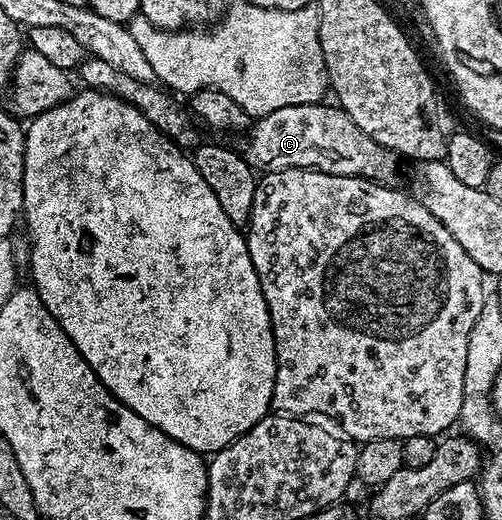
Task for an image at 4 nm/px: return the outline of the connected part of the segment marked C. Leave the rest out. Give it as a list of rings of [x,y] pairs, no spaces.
[[[326,101],[313,104],[293,104],[289,108],[277,108],[277,112],[269,112],[264,118],[254,119],[249,133],[246,135],[247,147],[242,147],[243,159],[256,172],[268,174],[281,172],[285,168],[301,168],[302,170],[316,170],[329,172],[333,176],[355,176],[356,178],[370,178],[372,182],[384,184],[394,183],[399,174],[400,155],[393,153],[389,148],[377,144],[357,124],[353,124],[351,117],[337,104],[327,106]]]

